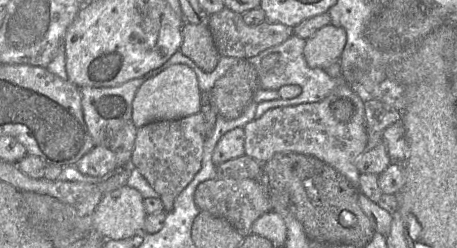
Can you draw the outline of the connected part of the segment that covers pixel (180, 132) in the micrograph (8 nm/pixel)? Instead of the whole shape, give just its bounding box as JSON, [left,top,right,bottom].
[131,112,206,213]

